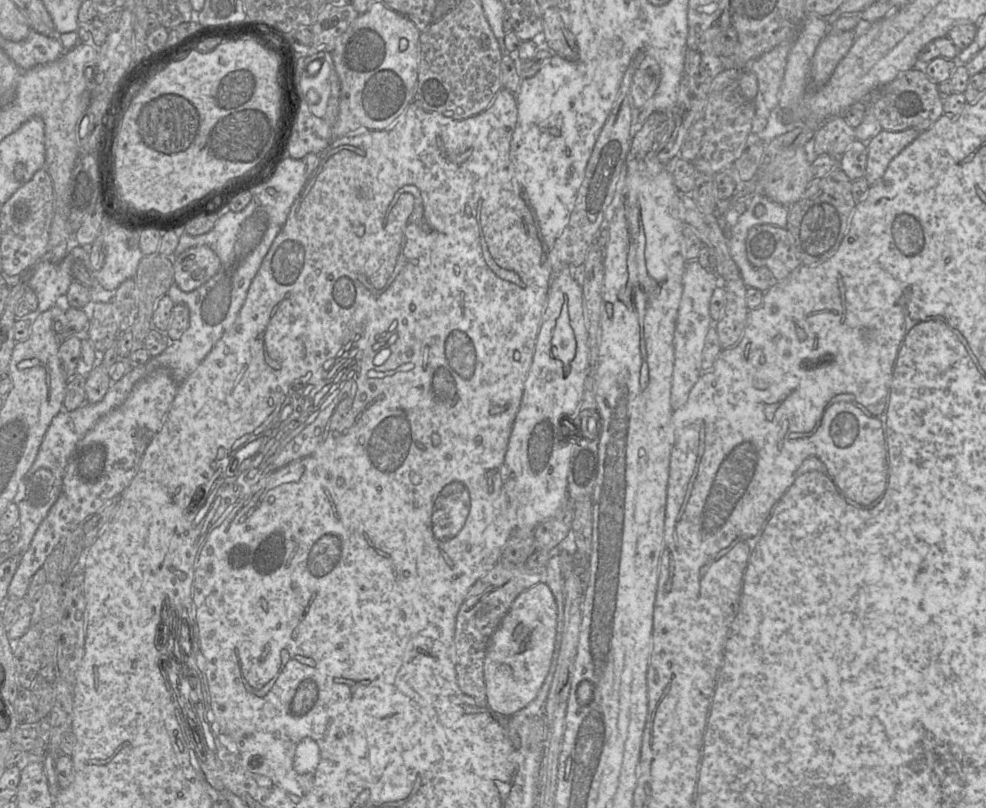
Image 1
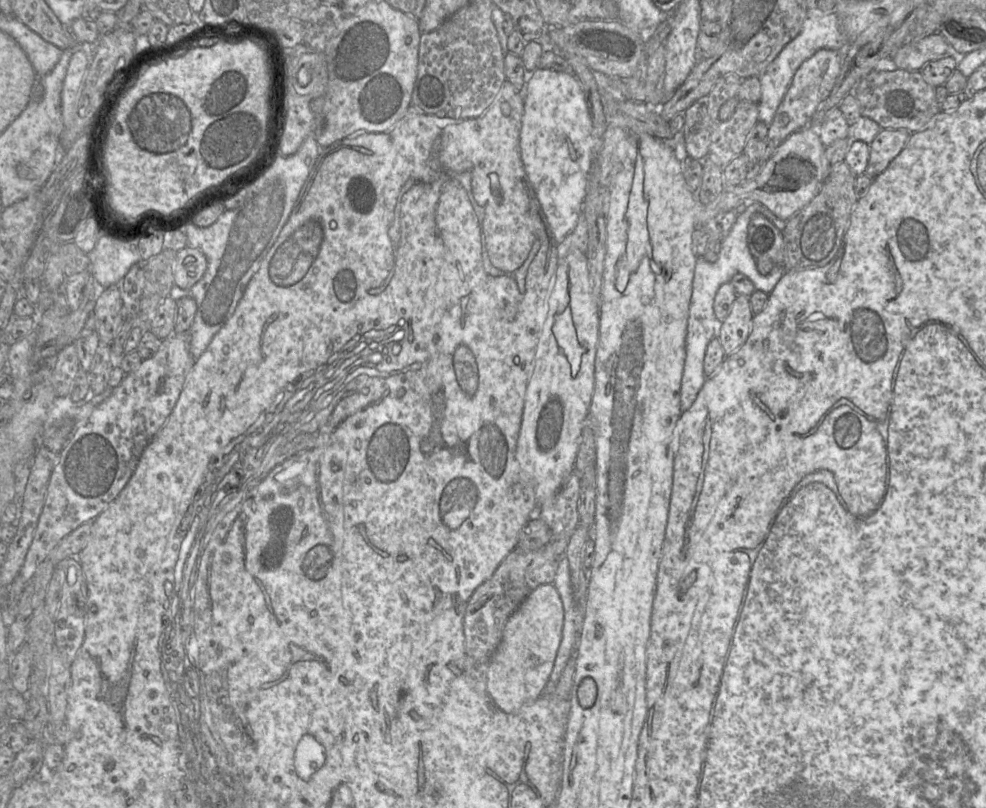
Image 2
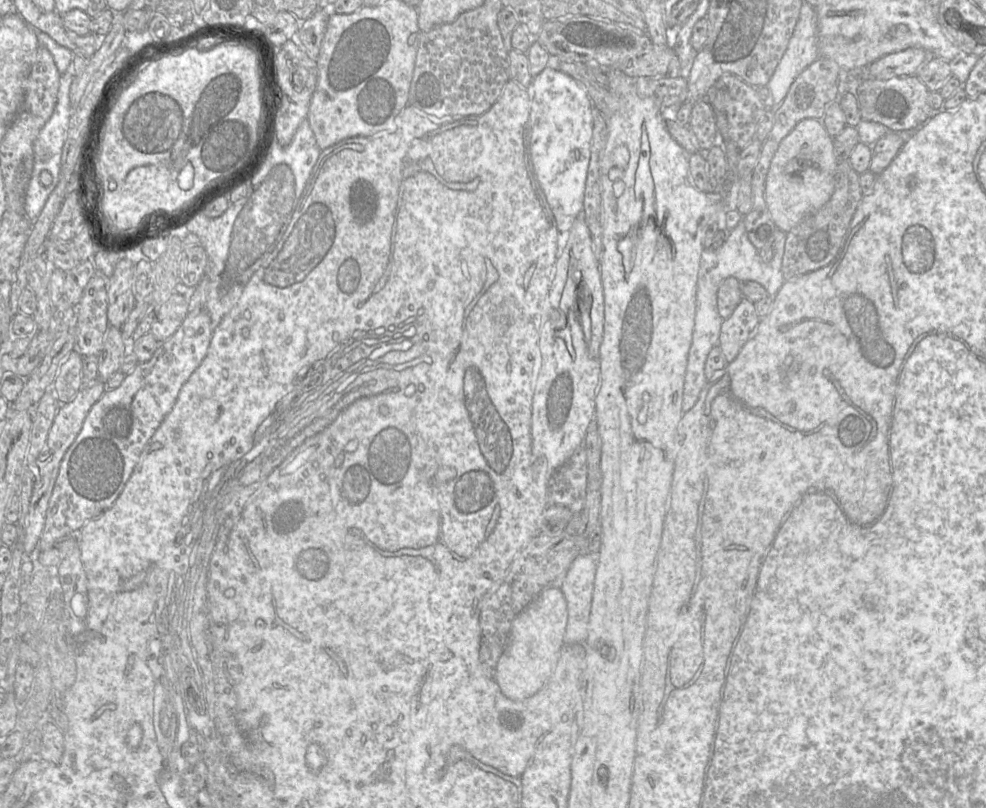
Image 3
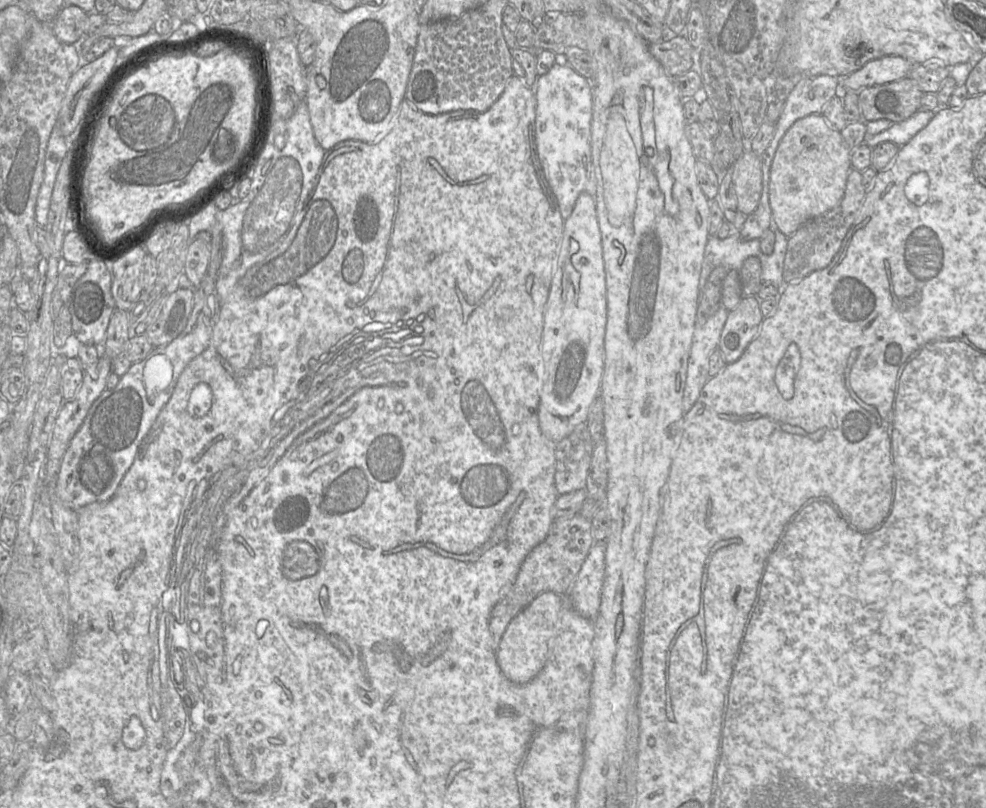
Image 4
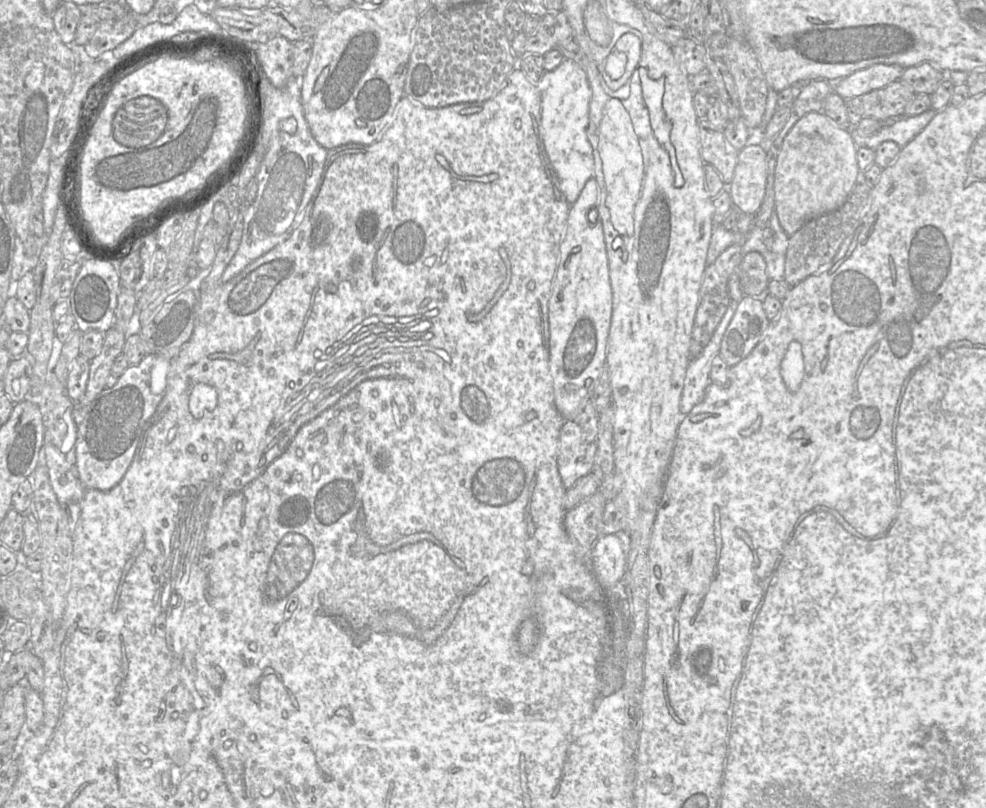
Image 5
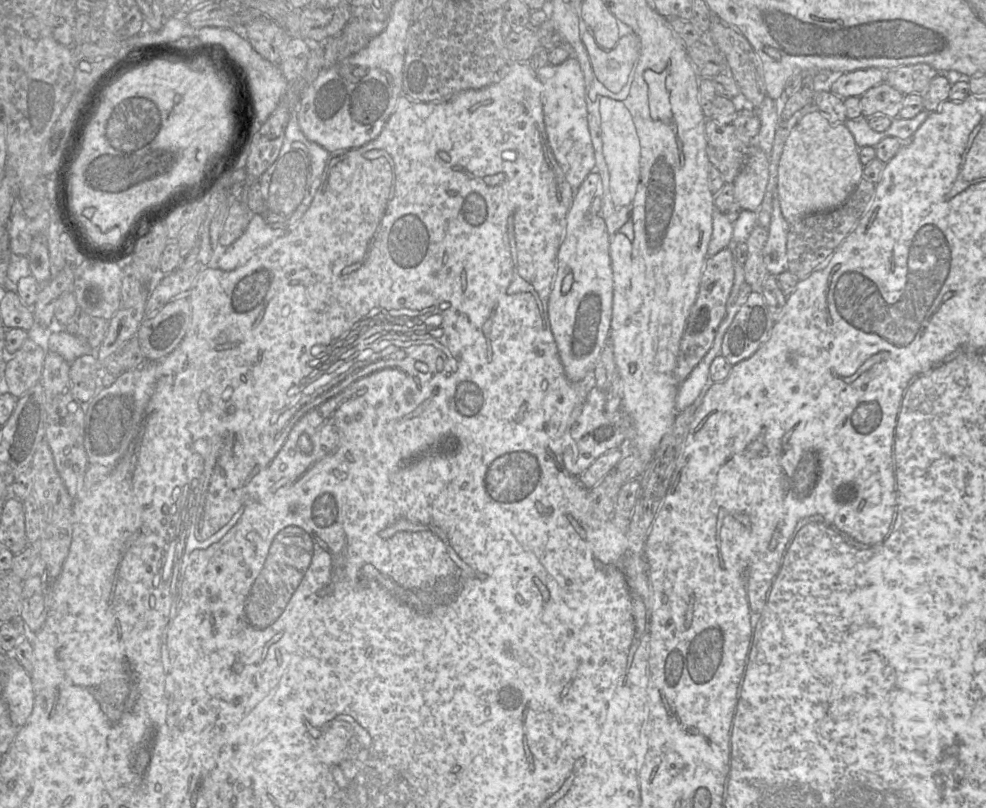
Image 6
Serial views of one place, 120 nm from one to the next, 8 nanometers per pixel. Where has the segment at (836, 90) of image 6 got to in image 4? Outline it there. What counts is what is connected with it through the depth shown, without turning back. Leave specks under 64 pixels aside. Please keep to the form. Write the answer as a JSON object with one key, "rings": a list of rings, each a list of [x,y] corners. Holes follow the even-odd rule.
{"rings":[[[887,55],[867,62],[859,70],[841,79],[841,92],[887,84],[909,75],[914,64],[898,55]]]}

